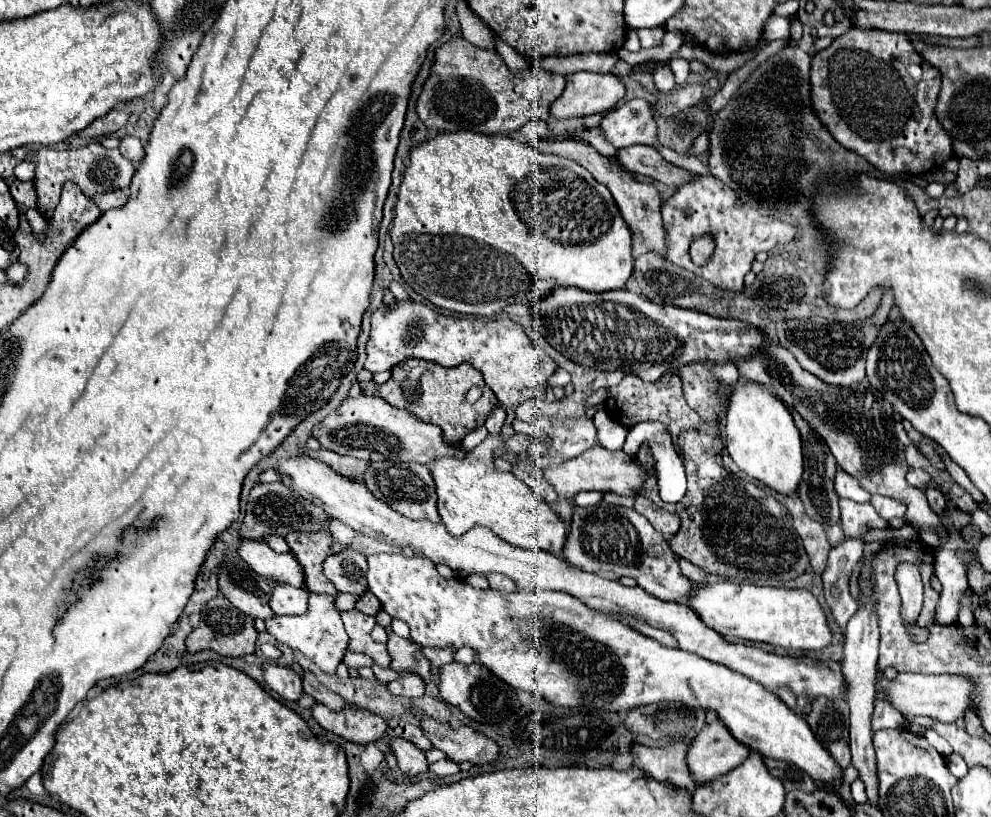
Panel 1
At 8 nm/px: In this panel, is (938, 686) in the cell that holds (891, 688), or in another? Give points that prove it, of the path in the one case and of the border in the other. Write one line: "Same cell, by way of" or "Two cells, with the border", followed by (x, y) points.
Same cell, by way of (915, 690)

